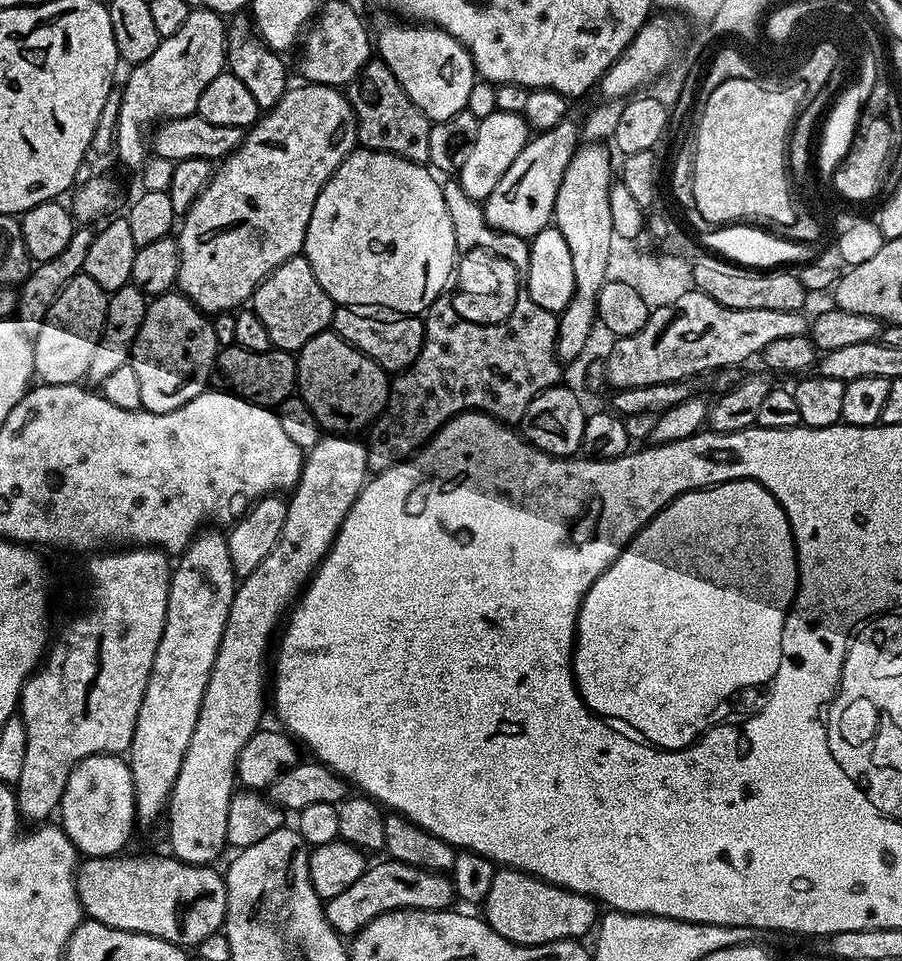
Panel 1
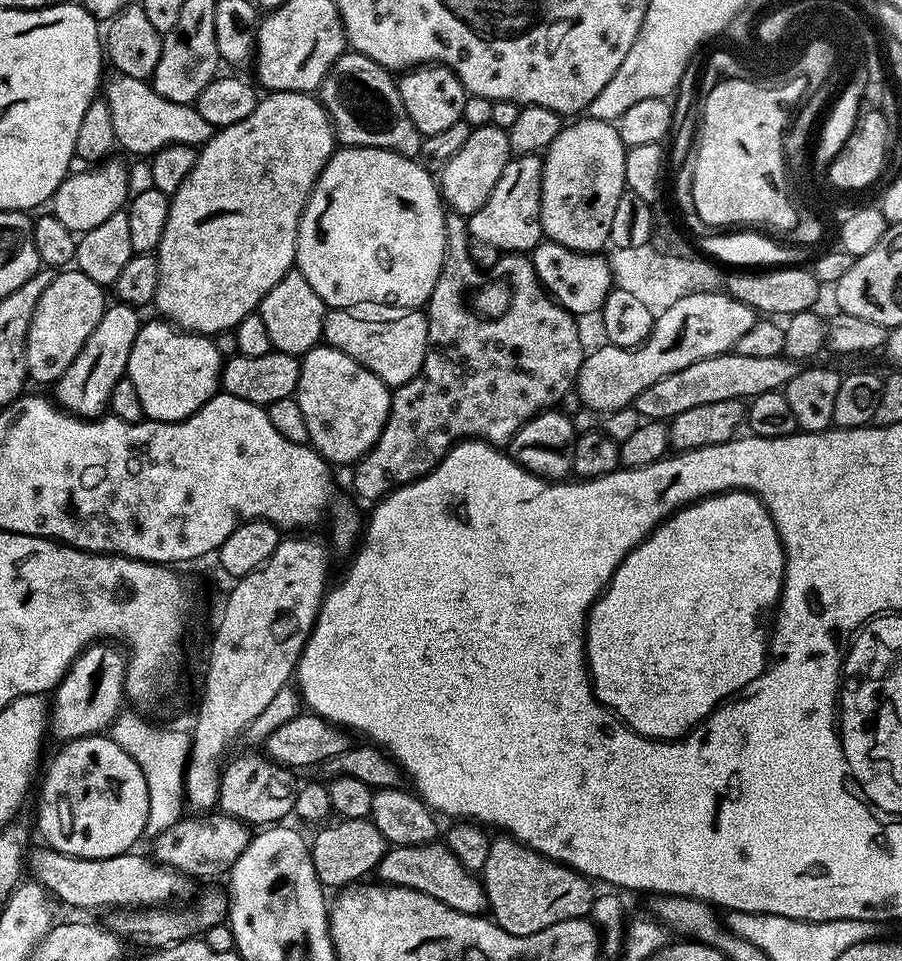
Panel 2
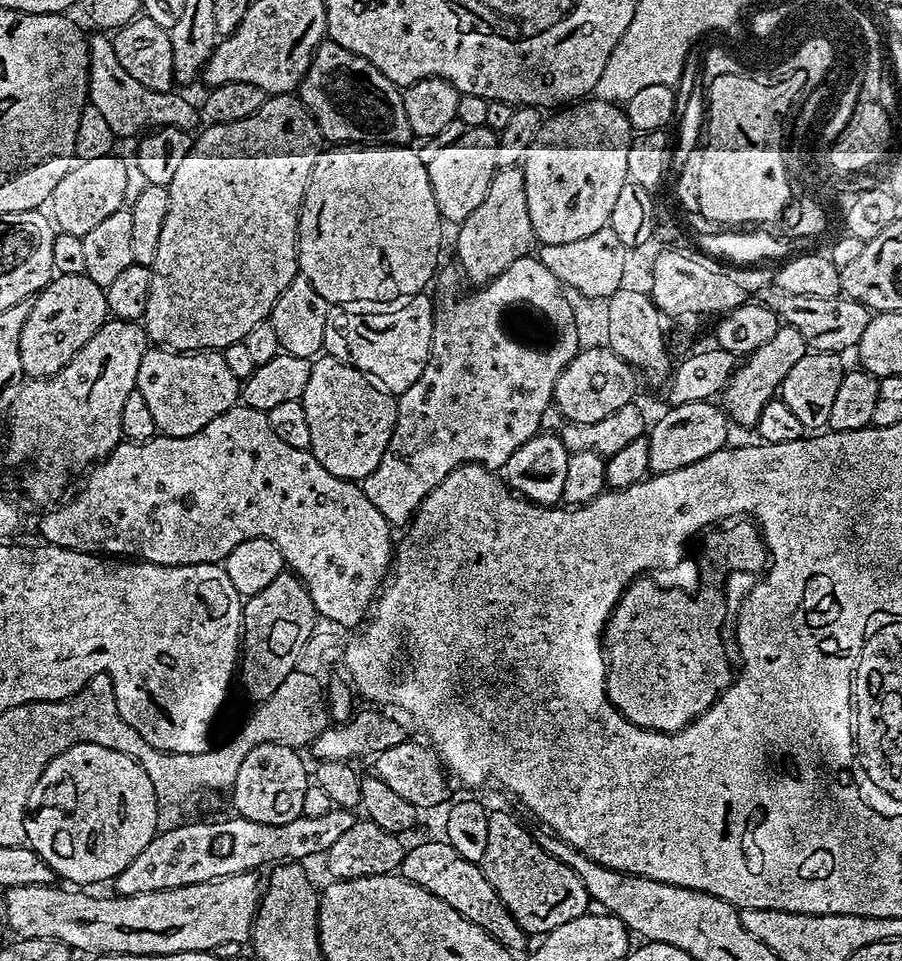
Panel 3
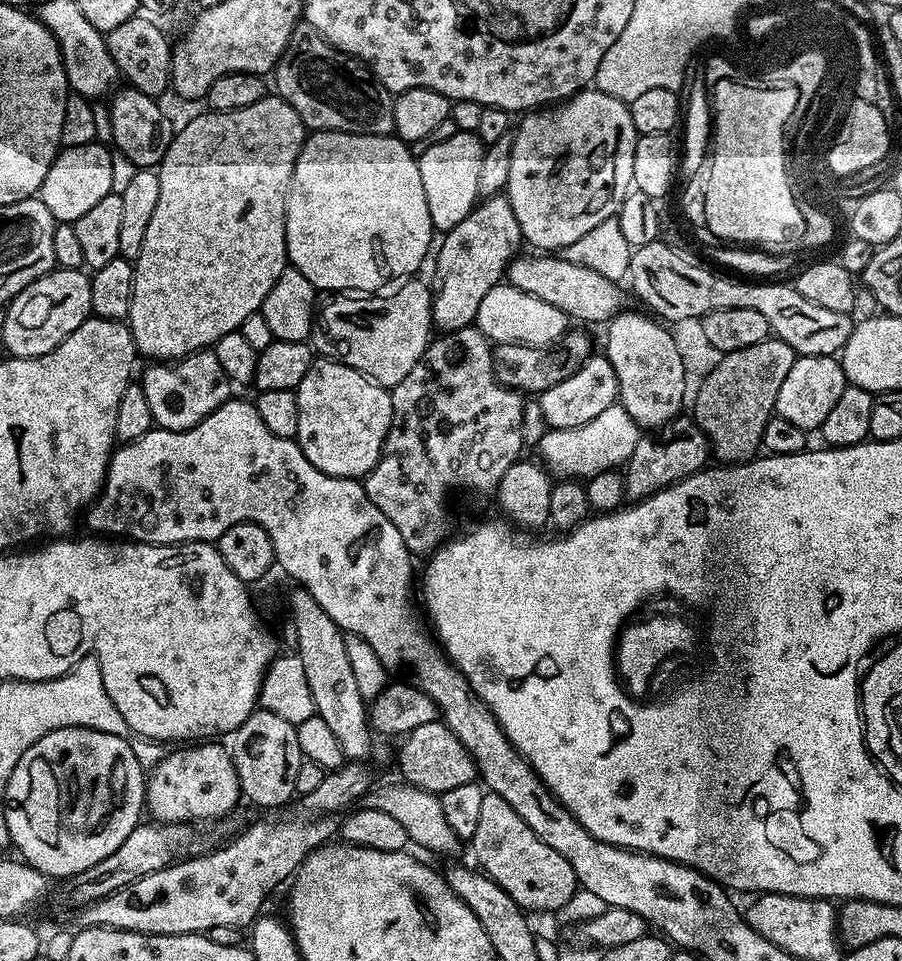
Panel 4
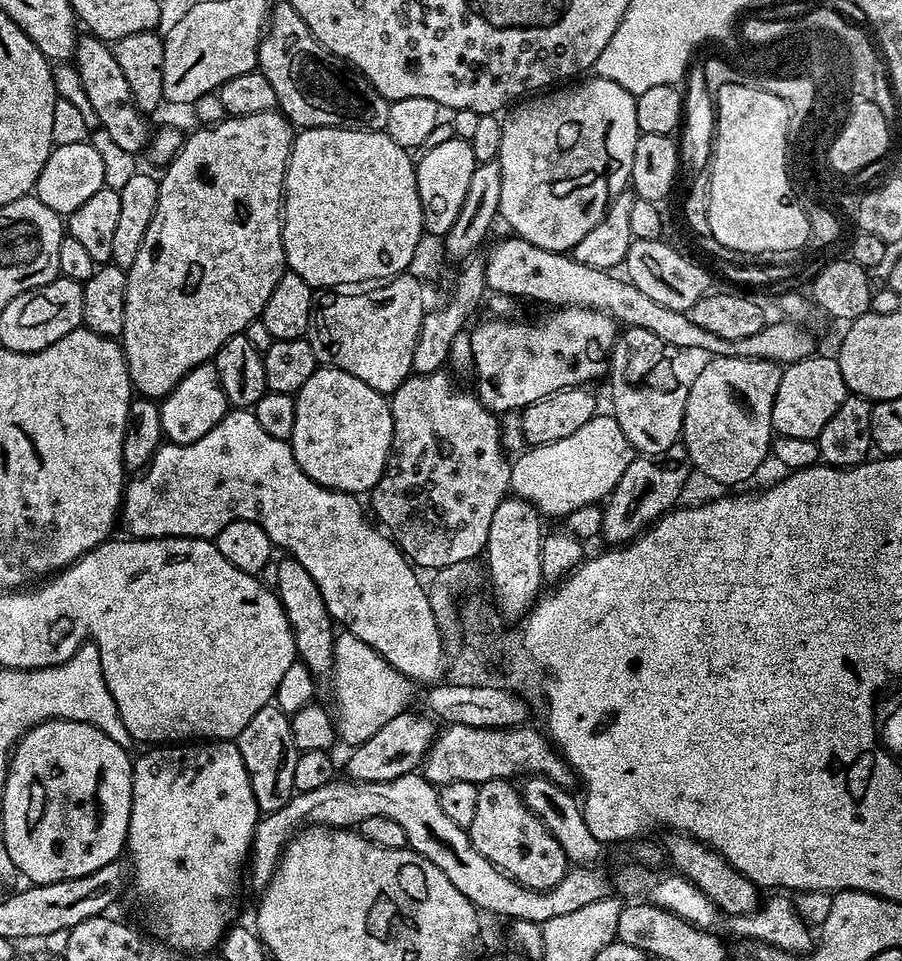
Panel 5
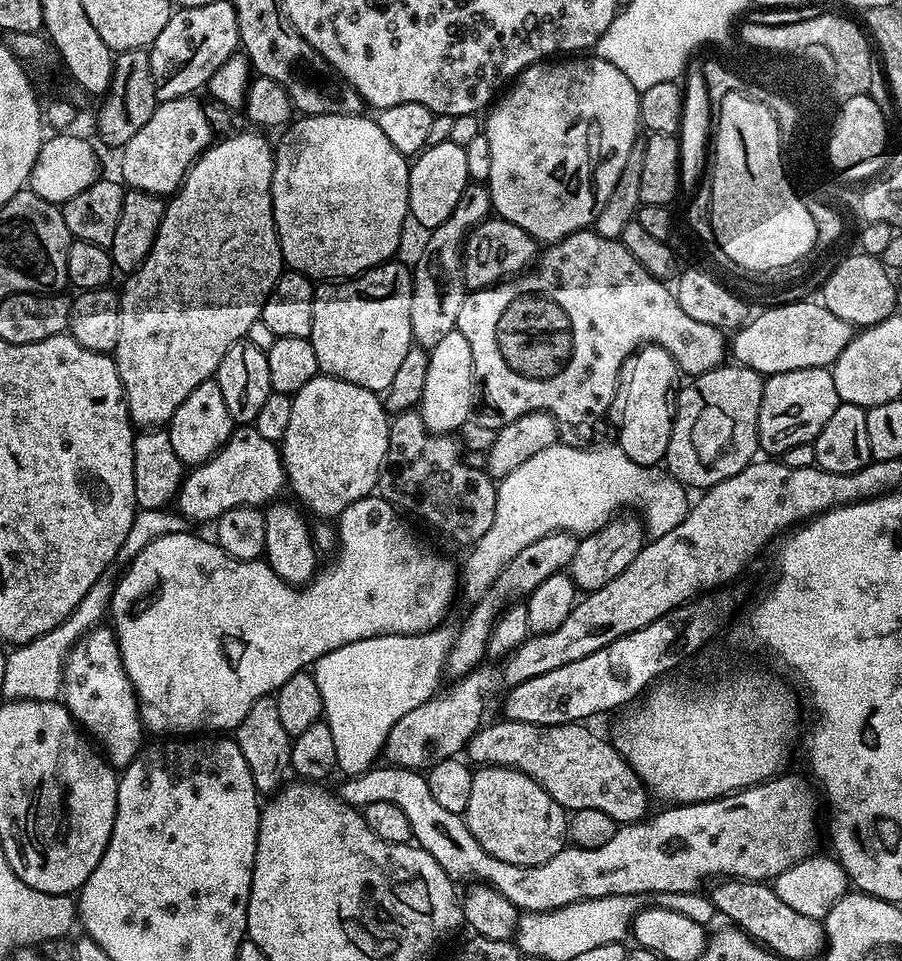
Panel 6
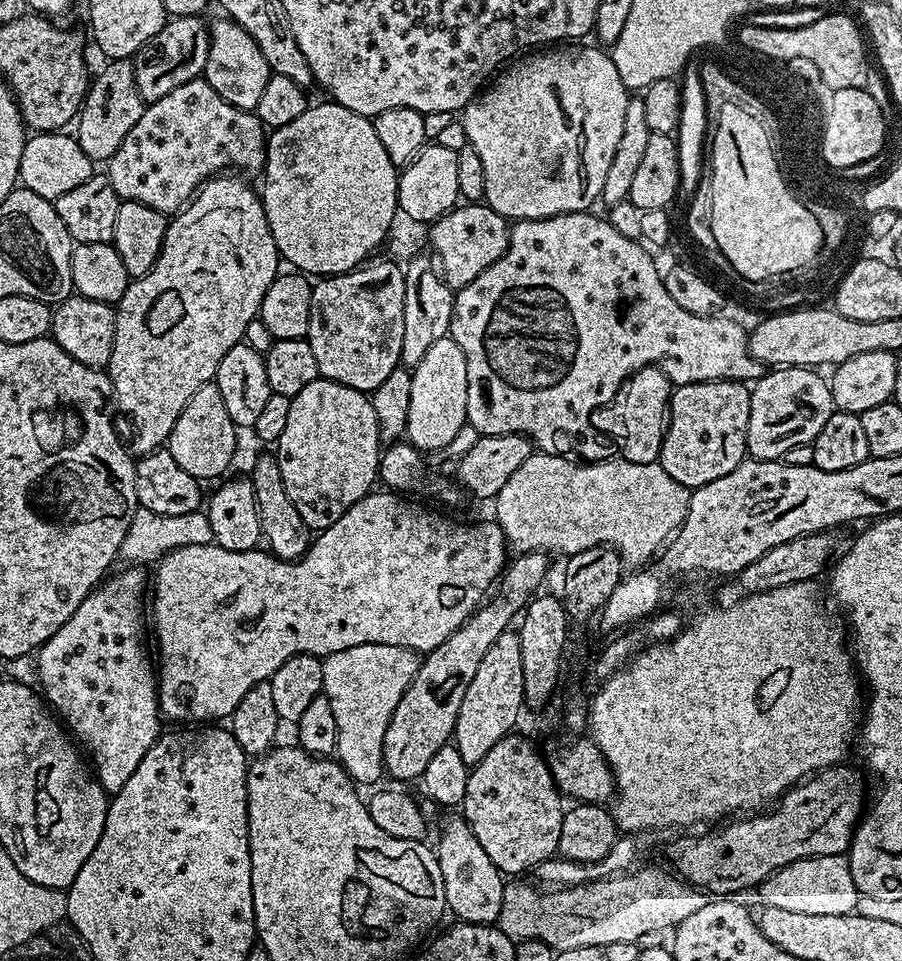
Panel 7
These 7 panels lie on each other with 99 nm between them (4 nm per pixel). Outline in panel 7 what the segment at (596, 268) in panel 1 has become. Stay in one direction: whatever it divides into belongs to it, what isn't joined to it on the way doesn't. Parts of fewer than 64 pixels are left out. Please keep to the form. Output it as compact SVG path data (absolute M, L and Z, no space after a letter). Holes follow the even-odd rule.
M572 42L567 46L552 46L509 63L464 108L462 123L466 138L478 150L478 158L482 158L486 170L484 200L509 222L586 212L595 200L603 197L606 174L626 126L630 89L622 82L618 66L614 66L611 55L603 47L583 48L582 45Z

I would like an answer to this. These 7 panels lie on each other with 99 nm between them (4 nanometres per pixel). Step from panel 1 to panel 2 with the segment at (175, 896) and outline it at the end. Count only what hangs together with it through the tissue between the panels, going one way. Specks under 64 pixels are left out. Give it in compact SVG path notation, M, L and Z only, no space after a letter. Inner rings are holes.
M47 846L33 847L26 857L29 869L36 871L35 879L45 888L57 901L69 904L72 908L112 908L108 910L139 910L141 908L154 908L167 905L168 900L180 896L187 890L189 881L174 868L169 868L155 859L147 860L144 856L137 854L125 854L114 858L102 860L83 860L73 856L64 856L55 852Z

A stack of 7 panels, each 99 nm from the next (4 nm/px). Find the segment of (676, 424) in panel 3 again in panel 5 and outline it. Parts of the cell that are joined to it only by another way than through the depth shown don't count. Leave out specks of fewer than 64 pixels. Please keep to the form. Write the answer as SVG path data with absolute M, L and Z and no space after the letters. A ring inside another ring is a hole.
M643 454L637 455L632 461L630 462L630 466L626 466L626 471L622 473L622 478L618 478L618 486L614 486L614 490L608 497L606 497L606 503L603 505L604 510L604 517L602 518L602 526L600 527L600 531L602 533L603 539L608 539L607 542L609 545L612 546L620 546L623 545L625 542L631 542L636 539L637 536L640 535L641 532L644 531L646 528L651 528L653 524L656 523L657 520L660 519L661 516L664 515L666 512L672 511L673 508L677 507L678 501L676 500L679 498L680 495L684 492L684 483L688 480L688 472L690 473L690 468L687 463L679 464L676 460L668 460L672 458L653 458L650 456L646 456Z

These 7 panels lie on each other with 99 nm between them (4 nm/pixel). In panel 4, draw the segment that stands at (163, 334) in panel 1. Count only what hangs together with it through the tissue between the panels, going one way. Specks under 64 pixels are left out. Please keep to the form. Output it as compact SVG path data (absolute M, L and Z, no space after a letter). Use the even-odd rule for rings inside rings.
M201 350L175 362L160 362L148 367L152 368L146 369L138 382L146 394L153 425L158 428L171 432L190 430L233 395L234 385L212 350Z

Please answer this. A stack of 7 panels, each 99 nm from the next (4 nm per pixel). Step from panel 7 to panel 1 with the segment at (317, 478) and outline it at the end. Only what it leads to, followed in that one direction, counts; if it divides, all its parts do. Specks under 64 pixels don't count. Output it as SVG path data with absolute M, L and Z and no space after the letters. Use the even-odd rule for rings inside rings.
M331 330L319 332L300 349L296 378L299 396L314 410L314 418L328 434L359 433L359 428L371 425L379 417L388 402L390 380L384 369Z

